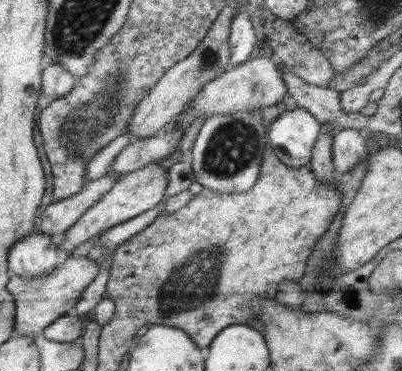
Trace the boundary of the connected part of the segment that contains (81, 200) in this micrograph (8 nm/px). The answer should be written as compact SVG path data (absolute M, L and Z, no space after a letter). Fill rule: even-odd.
M109 173L95 181L87 180L79 193L67 199L53 201L35 221L35 231L49 236L67 232L88 207L95 205L102 195L110 191L118 179L117 173Z

